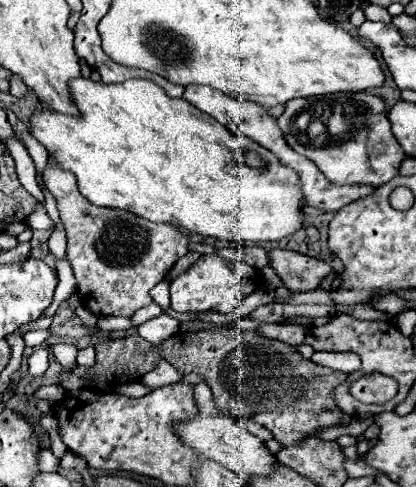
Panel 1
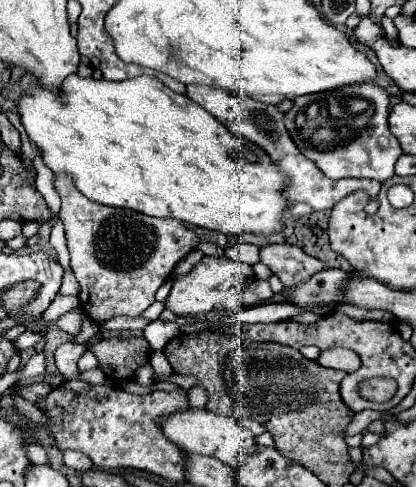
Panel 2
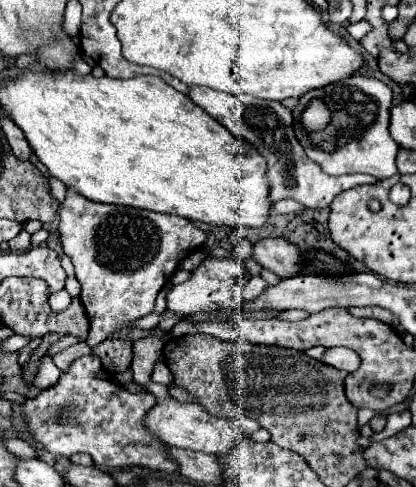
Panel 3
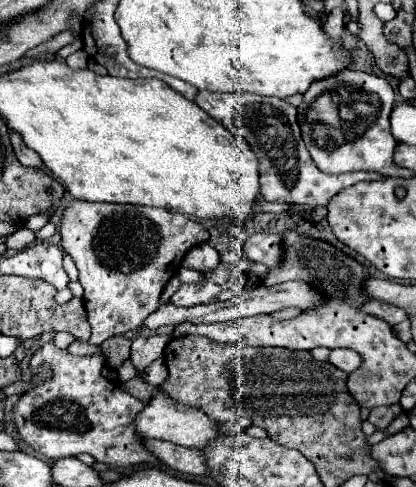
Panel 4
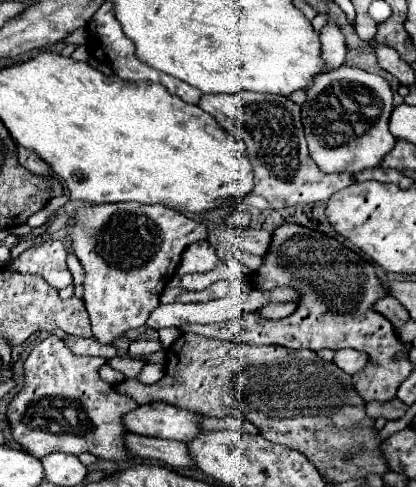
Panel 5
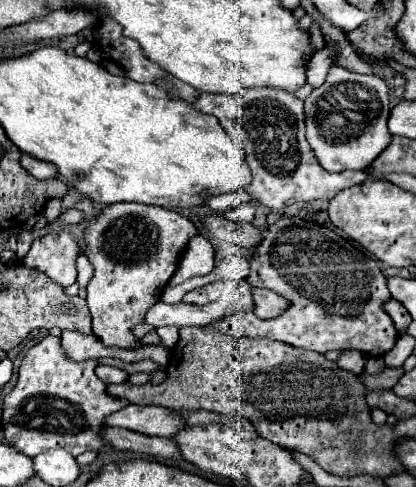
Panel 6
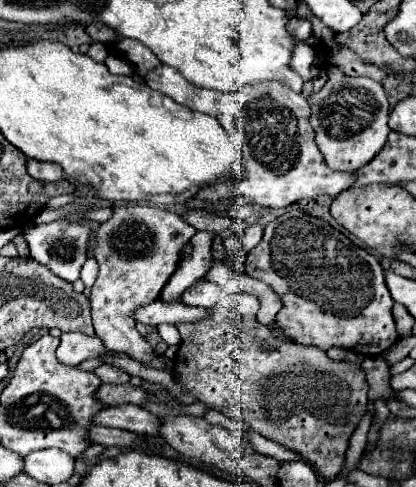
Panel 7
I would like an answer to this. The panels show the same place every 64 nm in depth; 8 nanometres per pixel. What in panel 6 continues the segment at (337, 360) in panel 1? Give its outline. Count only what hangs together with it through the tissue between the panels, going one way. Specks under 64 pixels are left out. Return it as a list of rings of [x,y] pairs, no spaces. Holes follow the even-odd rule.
[[[344,350],[342,356],[338,358],[338,364],[340,364],[340,368],[346,368],[350,372],[354,370],[354,372],[362,374],[362,368],[366,364],[366,356],[358,350]]]

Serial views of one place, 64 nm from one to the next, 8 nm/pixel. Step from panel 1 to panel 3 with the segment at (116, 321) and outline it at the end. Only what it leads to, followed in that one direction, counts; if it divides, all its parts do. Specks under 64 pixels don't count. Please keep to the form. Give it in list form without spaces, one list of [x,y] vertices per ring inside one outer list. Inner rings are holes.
[[[152,312],[152,314],[144,316],[144,318],[140,318],[140,320],[136,322],[136,326],[138,326],[138,328],[146,328],[146,330],[154,330],[154,328],[158,326],[158,322],[160,322],[160,320],[162,320],[162,314]]]

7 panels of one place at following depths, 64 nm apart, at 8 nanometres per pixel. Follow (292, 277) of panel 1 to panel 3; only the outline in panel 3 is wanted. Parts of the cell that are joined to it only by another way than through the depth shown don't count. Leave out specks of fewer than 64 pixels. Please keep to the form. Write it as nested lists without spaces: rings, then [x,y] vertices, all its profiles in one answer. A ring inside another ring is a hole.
[[[262,238],[252,244],[252,260],[272,270],[280,278],[292,278],[300,274],[304,258],[300,250],[284,238]]]

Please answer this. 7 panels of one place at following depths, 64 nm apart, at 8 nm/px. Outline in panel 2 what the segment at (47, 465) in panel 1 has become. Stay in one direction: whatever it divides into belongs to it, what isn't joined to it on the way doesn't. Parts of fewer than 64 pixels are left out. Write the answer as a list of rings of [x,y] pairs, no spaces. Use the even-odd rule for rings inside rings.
[[[26,444],[24,450],[28,452],[26,456],[28,456],[28,460],[30,460],[32,464],[48,464],[46,450],[44,450],[42,446],[38,446],[38,444]]]

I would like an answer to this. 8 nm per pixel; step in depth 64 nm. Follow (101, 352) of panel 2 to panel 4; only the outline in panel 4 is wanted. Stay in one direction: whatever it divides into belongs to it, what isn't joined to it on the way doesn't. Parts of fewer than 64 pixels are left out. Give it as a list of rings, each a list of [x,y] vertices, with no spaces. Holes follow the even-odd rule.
[[[122,336],[108,338],[102,344],[102,350],[104,350],[104,356],[106,356],[106,366],[118,368],[130,356],[130,340],[122,338]]]

